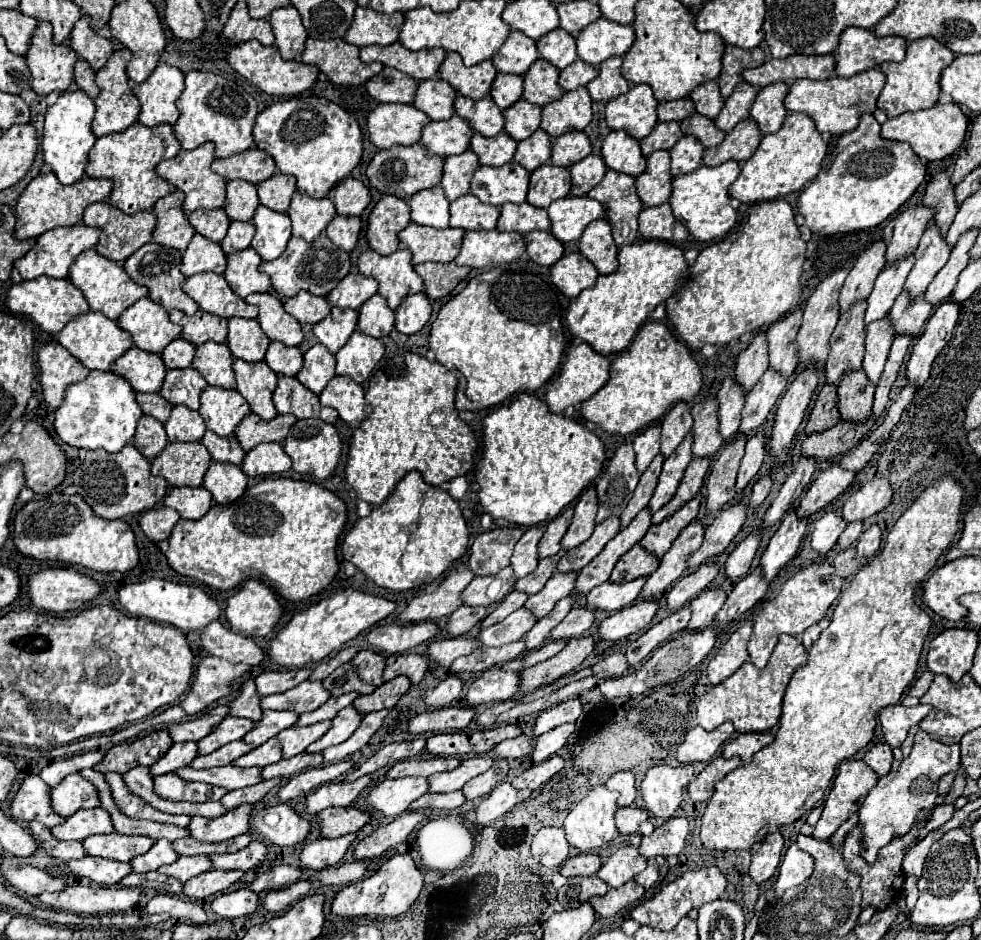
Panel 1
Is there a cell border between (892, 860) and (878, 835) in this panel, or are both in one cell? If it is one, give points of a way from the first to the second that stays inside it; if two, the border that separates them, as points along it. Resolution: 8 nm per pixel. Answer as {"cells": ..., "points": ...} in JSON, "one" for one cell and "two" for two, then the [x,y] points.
{"cells":"two","points":[[857,826],[860,826],[861,829],[860,857],[868,865],[873,865],[876,862],[882,847],[891,843],[894,839],[904,838],[909,833]]}

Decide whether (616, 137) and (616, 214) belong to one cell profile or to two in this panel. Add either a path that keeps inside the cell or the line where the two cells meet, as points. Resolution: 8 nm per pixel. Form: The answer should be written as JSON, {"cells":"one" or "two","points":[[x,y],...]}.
{"cells":"two","points":[[607,170],[614,170],[618,173],[630,175],[630,177],[635,178]]}

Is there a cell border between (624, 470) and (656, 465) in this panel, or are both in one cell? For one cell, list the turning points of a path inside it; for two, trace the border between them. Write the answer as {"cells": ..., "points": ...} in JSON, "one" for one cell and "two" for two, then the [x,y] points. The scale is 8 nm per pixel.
{"cells":"two","points":[[620,516],[626,505],[630,502],[630,499],[632,499],[641,474]]}

